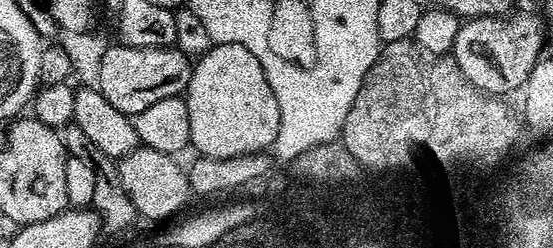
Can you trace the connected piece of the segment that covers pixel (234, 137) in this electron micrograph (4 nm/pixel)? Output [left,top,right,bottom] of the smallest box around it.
[185,43,281,159]

